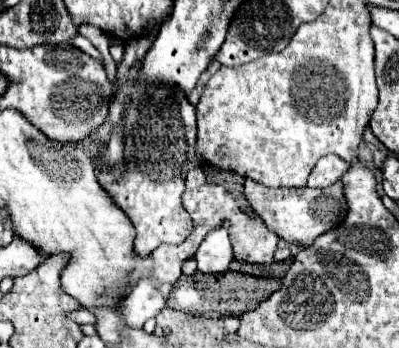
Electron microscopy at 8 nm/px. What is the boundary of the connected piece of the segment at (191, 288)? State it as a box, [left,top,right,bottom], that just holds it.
[168,272,280,318]

